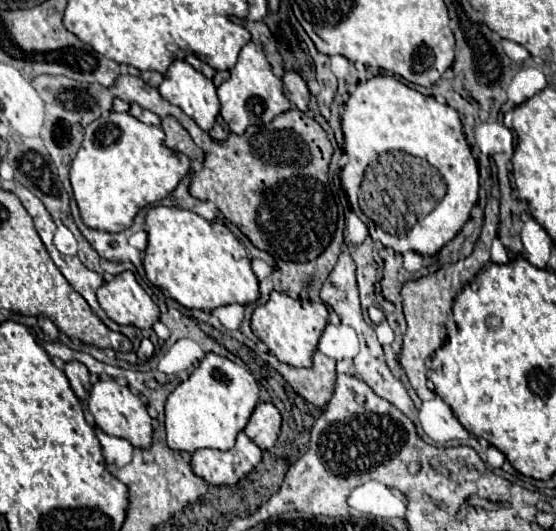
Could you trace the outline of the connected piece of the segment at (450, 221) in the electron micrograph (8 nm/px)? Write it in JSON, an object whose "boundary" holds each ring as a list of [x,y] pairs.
{"boundary":[[[375,76],[357,84],[355,92],[349,96],[343,112],[343,134],[349,162],[341,170],[341,184],[355,214],[369,228],[375,222],[375,229],[369,229],[374,241],[391,246],[401,254],[413,250],[423,256],[433,256],[443,248],[443,244],[451,242],[461,232],[463,224],[469,220],[471,208],[477,202],[479,172],[467,146],[459,114],[451,106],[439,104],[433,96],[423,96],[421,92],[399,82],[395,76]]]}

